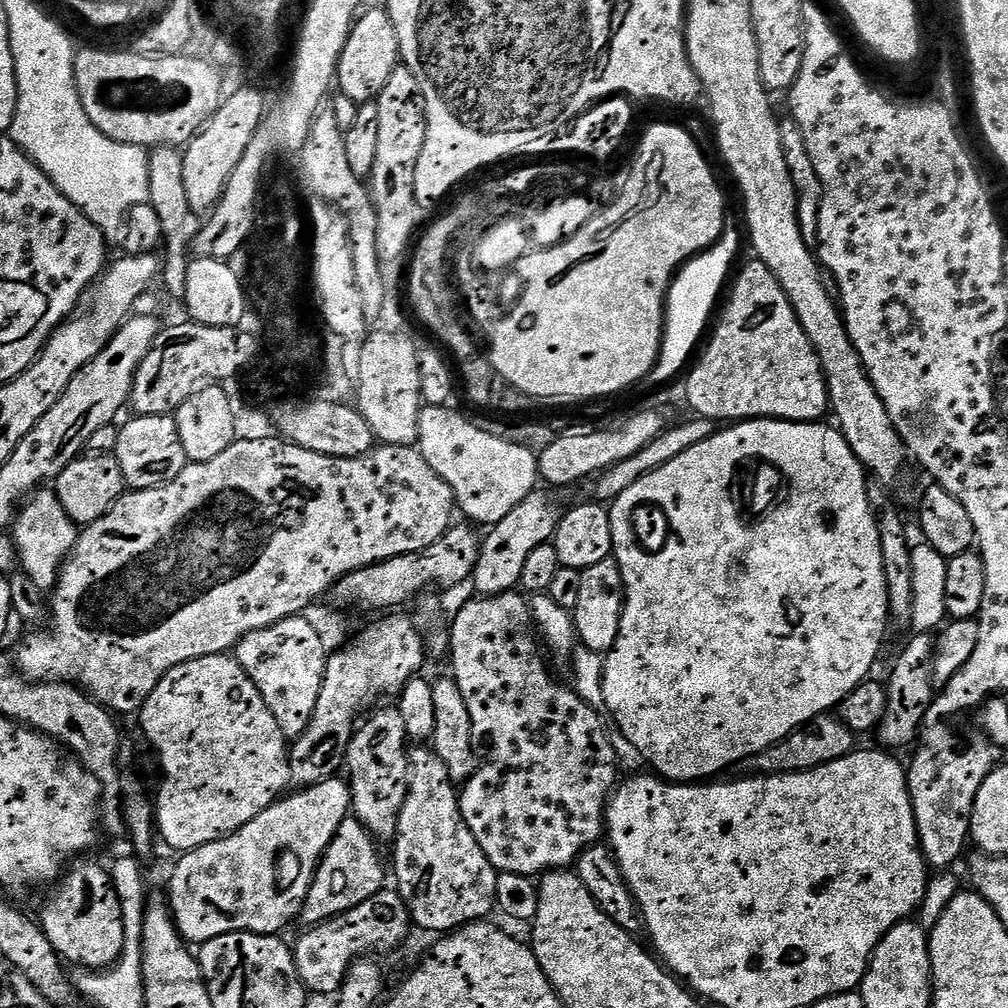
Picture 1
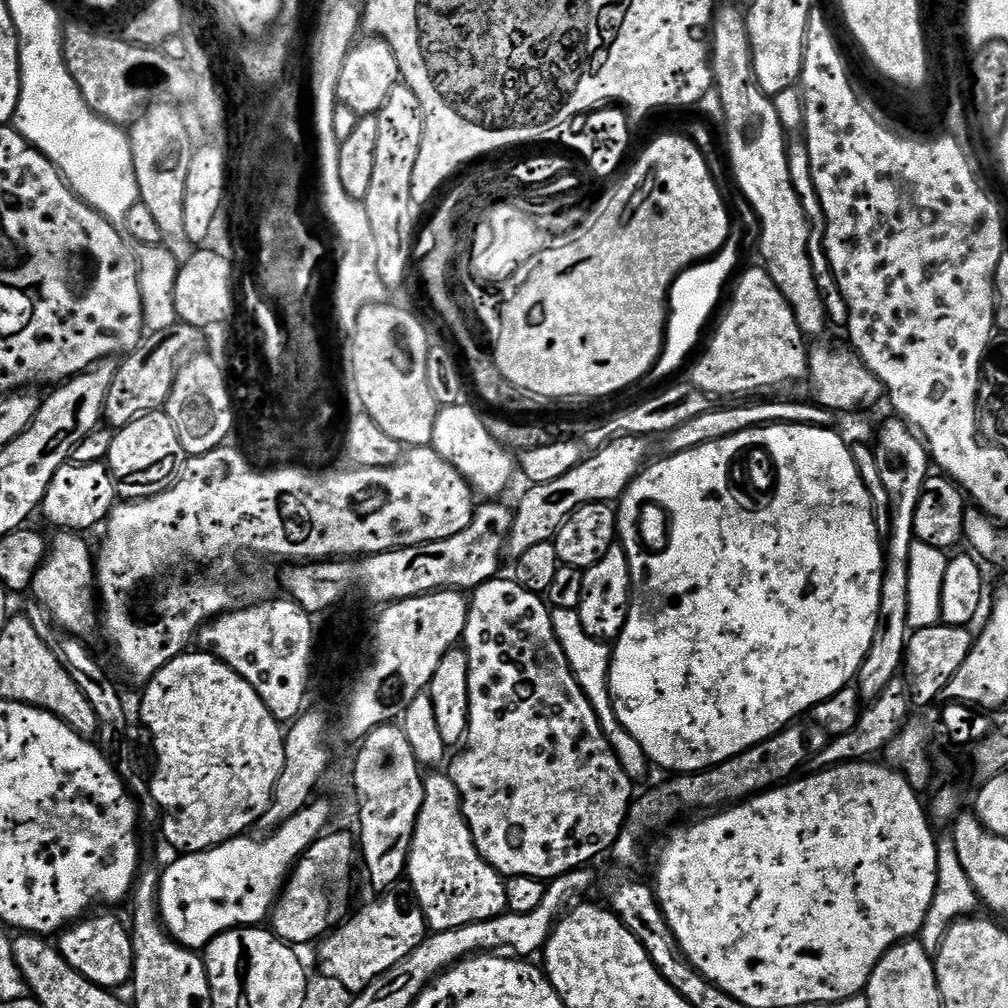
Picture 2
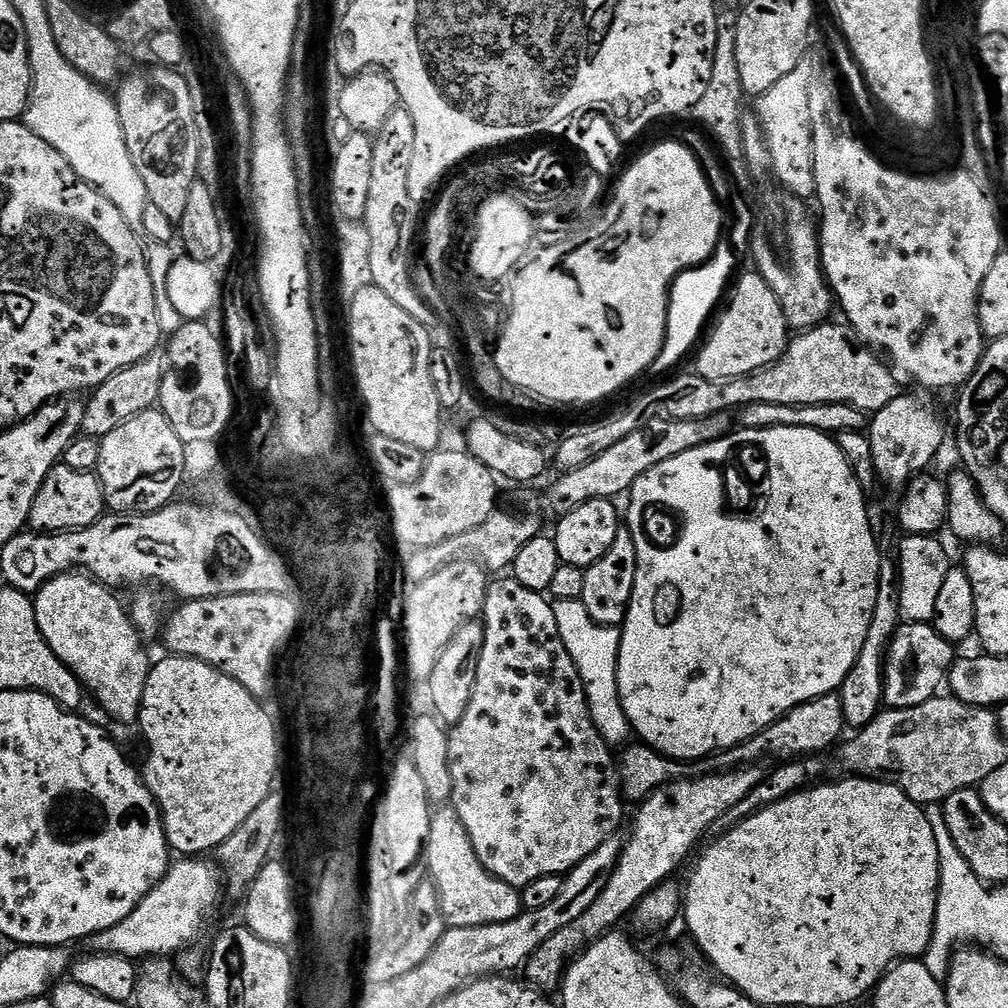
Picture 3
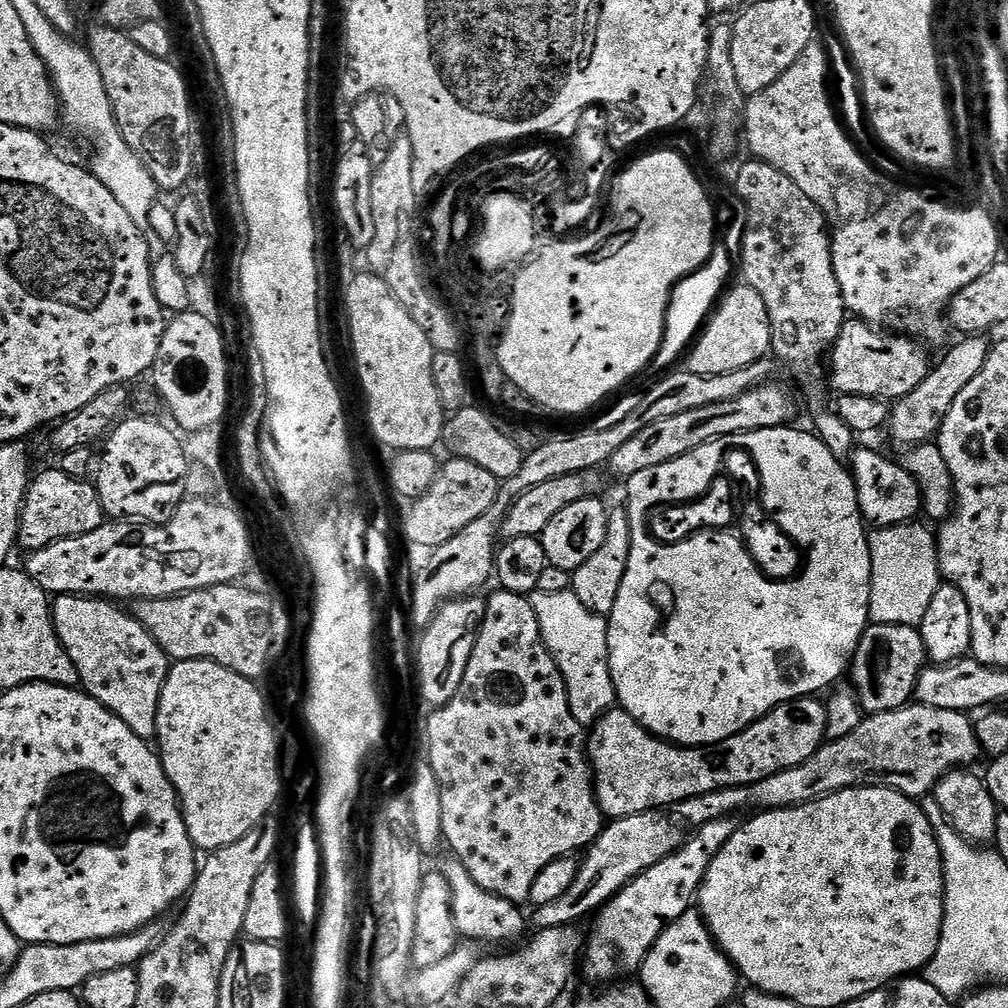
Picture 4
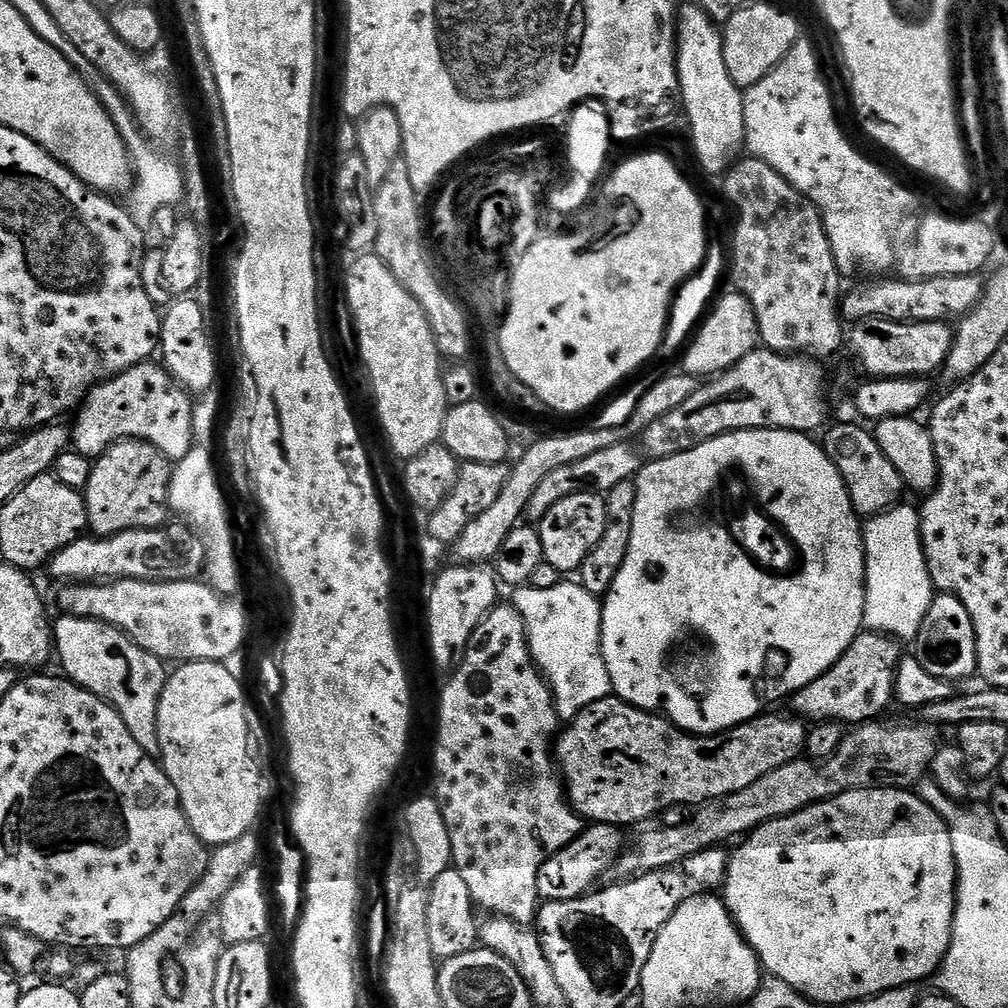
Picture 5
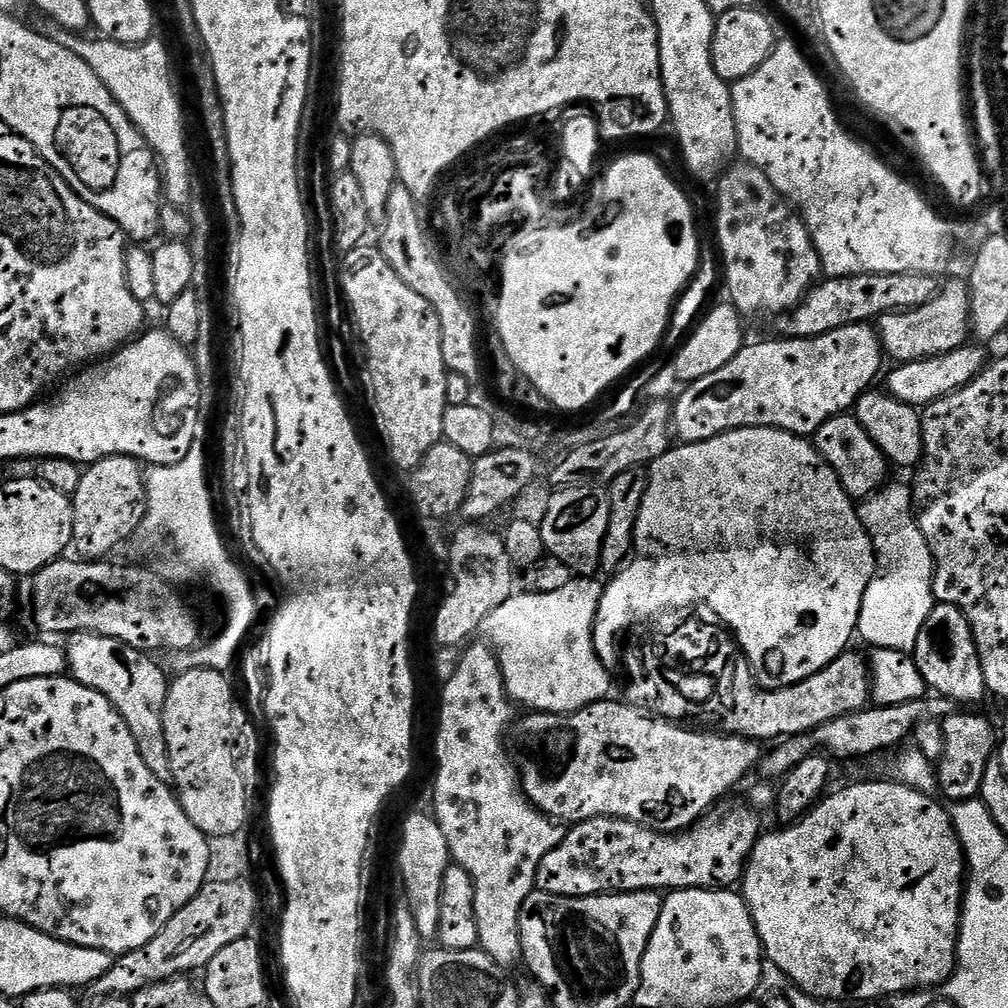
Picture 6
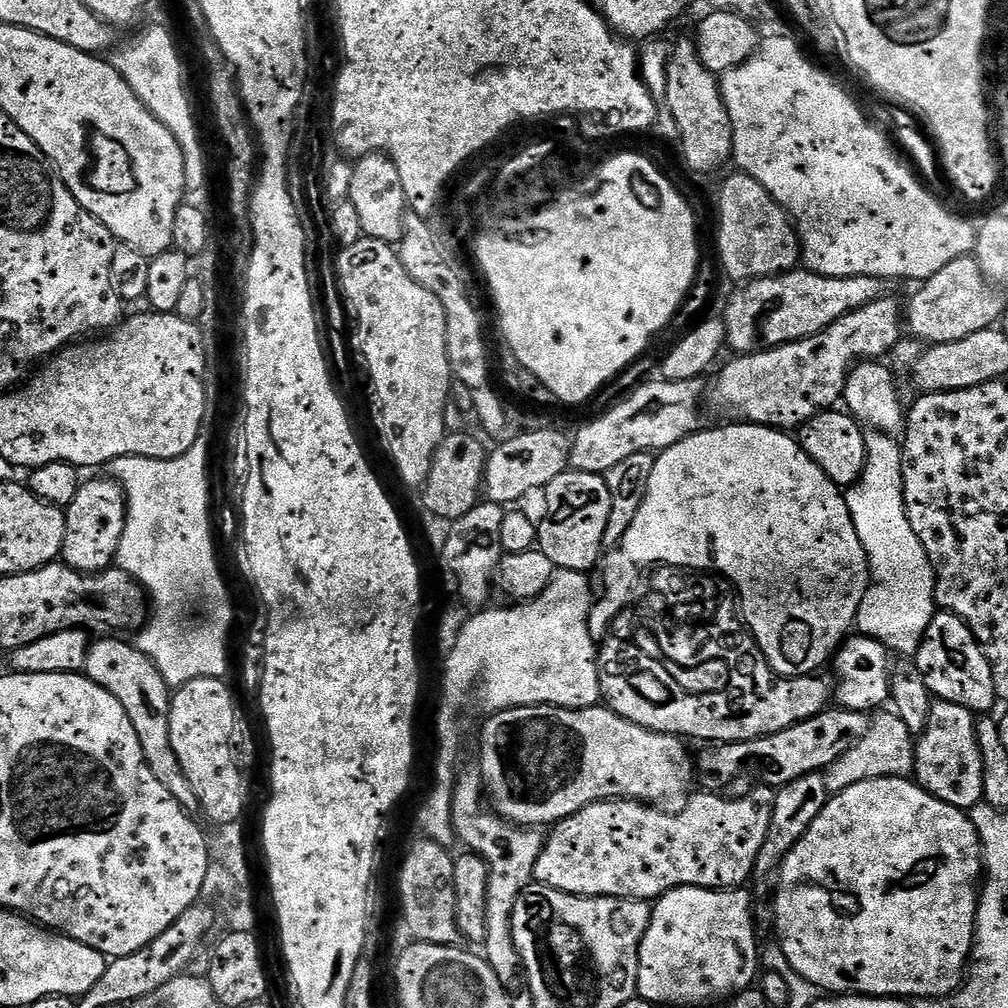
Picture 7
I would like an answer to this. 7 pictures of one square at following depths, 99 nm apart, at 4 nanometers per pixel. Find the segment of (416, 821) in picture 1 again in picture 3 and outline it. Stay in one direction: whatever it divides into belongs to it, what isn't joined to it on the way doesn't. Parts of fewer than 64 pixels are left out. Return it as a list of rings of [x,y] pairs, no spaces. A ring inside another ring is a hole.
[[[444,806],[433,815],[430,834],[426,841],[426,864],[432,885],[438,890],[440,909],[444,911],[444,919],[453,928],[458,926],[486,926],[494,922],[510,922],[510,918],[520,915],[522,911],[522,896],[517,889],[511,888],[496,876],[491,876],[482,866],[478,854],[474,854],[474,846],[466,834],[466,826],[458,818],[455,807]]]

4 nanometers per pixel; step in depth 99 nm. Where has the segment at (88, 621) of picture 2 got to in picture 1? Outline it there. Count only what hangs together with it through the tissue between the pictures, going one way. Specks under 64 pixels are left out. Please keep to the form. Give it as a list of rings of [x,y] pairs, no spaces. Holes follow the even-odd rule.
[[[37,491],[23,501],[11,525],[10,536],[15,541],[19,567],[30,576],[35,586],[48,594],[55,589],[56,581],[60,579],[60,570],[74,550],[81,529],[70,518],[70,514],[62,510],[62,502],[56,497],[55,491],[43,491]]]

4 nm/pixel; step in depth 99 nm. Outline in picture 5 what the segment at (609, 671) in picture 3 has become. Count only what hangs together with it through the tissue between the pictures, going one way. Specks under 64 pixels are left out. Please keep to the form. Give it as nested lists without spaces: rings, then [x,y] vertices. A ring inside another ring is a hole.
[[[561,582],[550,590],[521,586],[511,593],[510,603],[524,619],[532,662],[552,690],[552,703],[561,721],[571,722],[594,702],[609,699],[610,674],[600,649],[601,601],[578,582]]]

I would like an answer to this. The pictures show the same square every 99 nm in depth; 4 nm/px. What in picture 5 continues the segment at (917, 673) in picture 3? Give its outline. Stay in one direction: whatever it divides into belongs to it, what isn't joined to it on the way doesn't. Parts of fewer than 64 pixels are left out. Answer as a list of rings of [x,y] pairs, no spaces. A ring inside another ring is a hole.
[[[861,631],[860,635],[850,642],[850,646],[810,686],[798,690],[791,697],[791,711],[797,717],[808,722],[838,720],[848,726],[859,726],[875,721],[893,703],[896,695],[896,671],[902,659],[901,641],[895,636],[886,636],[882,632]]]

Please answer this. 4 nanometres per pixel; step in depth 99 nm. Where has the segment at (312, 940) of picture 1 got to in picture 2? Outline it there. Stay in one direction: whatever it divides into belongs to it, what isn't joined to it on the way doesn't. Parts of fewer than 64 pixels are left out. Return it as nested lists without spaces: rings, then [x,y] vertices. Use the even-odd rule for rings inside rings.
[[[407,899],[396,900],[393,904],[388,900],[380,900],[373,906],[372,912],[370,909],[364,908],[361,912],[354,913],[340,929],[337,927],[335,930],[329,931],[318,944],[320,947],[318,972],[326,978],[337,979],[346,986],[348,991],[355,994],[366,986],[370,986],[372,980],[377,980],[382,974],[386,974],[386,970],[390,970],[390,966],[398,966],[398,962],[402,962],[402,958],[406,958],[406,954],[410,954],[410,950],[418,947],[430,932],[428,919],[425,918],[420,905],[416,903],[415,899]]]

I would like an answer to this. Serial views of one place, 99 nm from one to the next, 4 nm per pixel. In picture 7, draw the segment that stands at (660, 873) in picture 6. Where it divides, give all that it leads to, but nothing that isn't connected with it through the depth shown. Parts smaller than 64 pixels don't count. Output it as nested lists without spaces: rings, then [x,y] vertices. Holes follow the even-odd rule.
[[[759,786],[749,796],[740,796],[737,800],[715,800],[715,795],[696,796],[681,812],[663,812],[660,806],[653,806],[638,800],[600,800],[596,804],[578,810],[578,814],[567,816],[557,824],[551,825],[544,841],[542,854],[538,854],[538,862],[534,866],[534,880],[538,884],[549,884],[554,890],[562,890],[575,896],[609,896],[610,898],[626,898],[627,900],[647,900],[655,902],[675,888],[714,888],[731,890],[747,885],[747,880],[753,879],[756,871],[758,850],[762,850],[762,842],[766,842],[766,830],[770,830],[770,818],[774,814],[776,792],[771,787]]]

